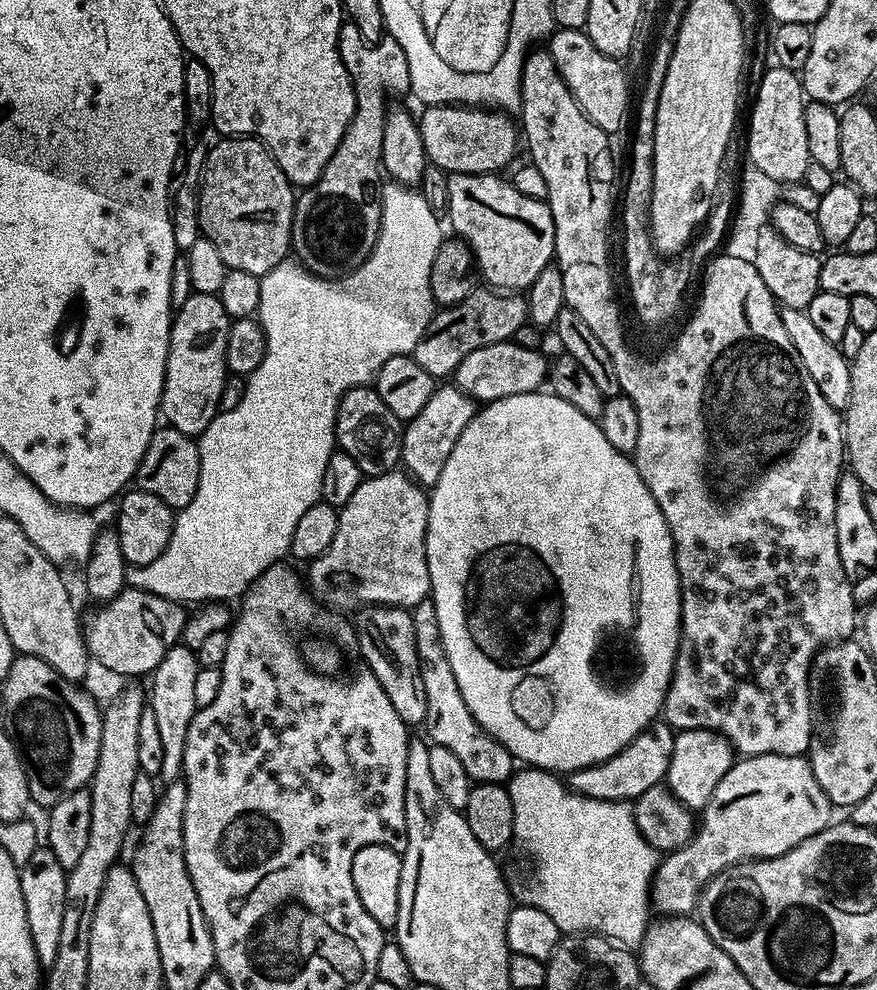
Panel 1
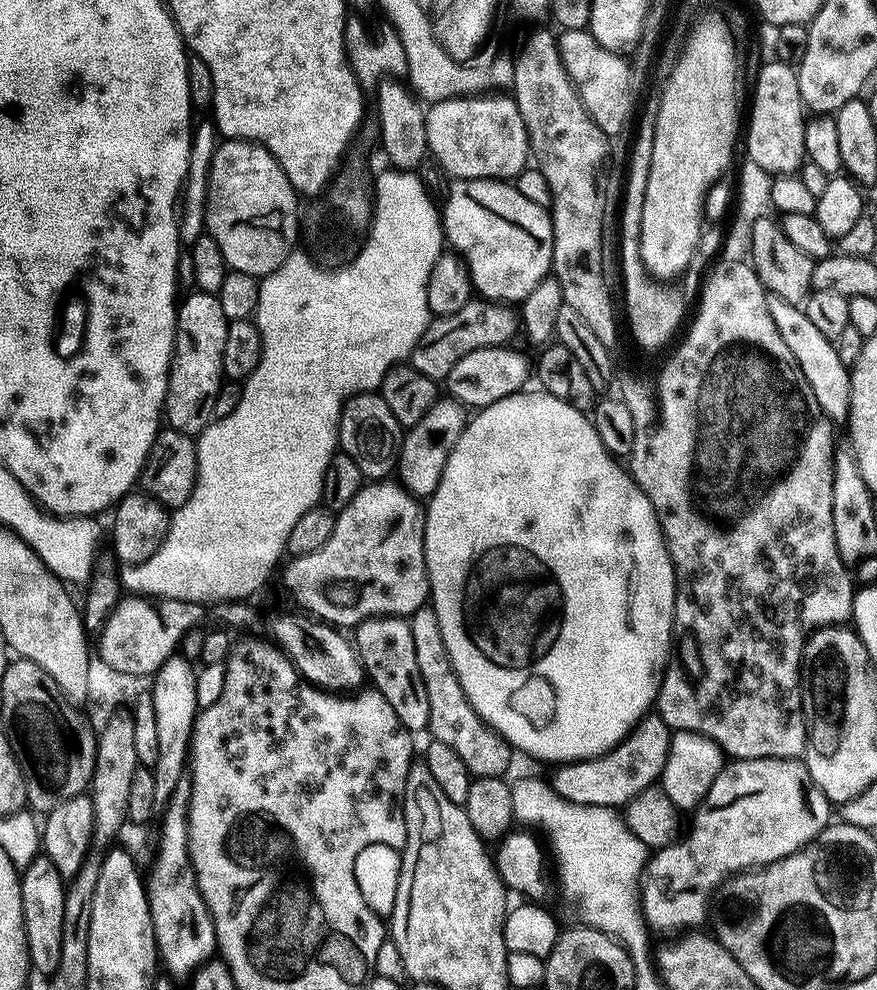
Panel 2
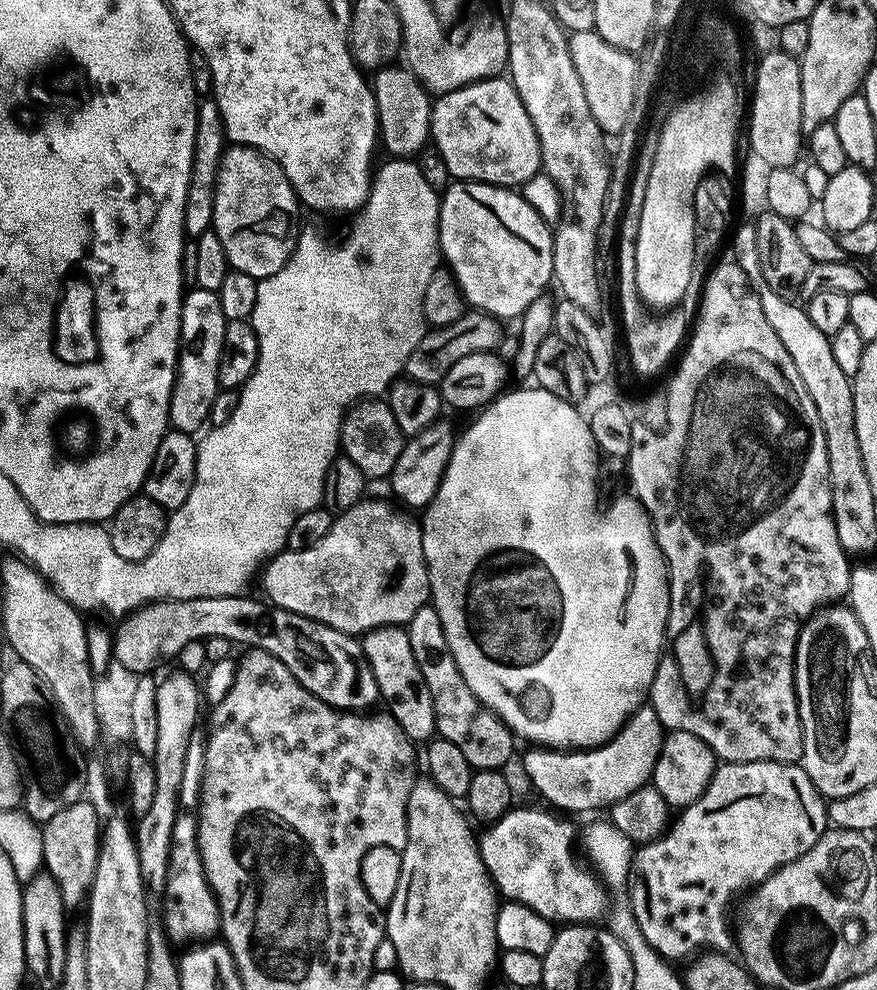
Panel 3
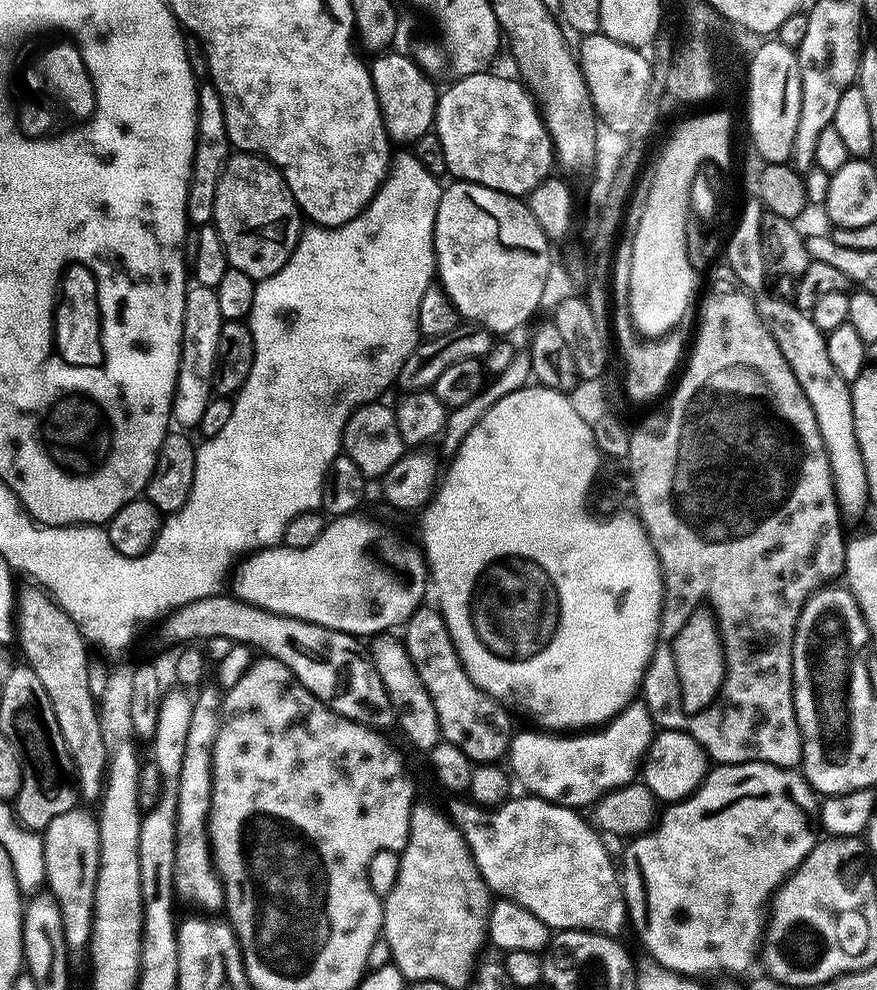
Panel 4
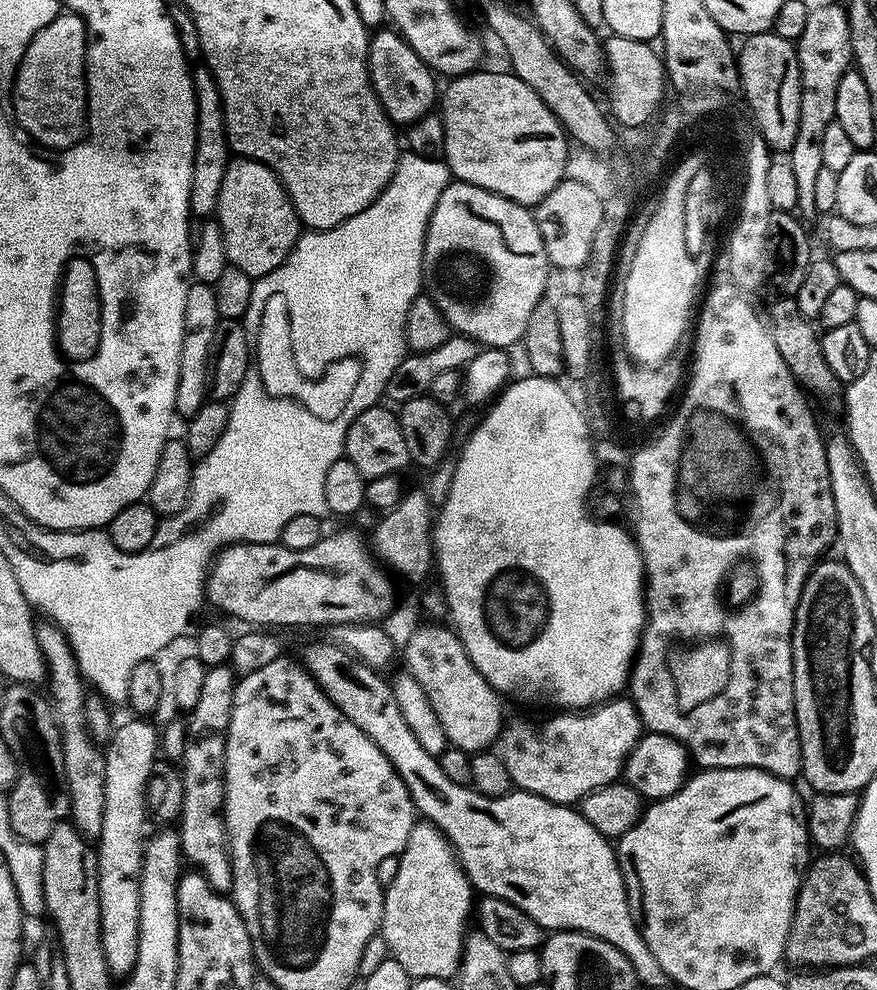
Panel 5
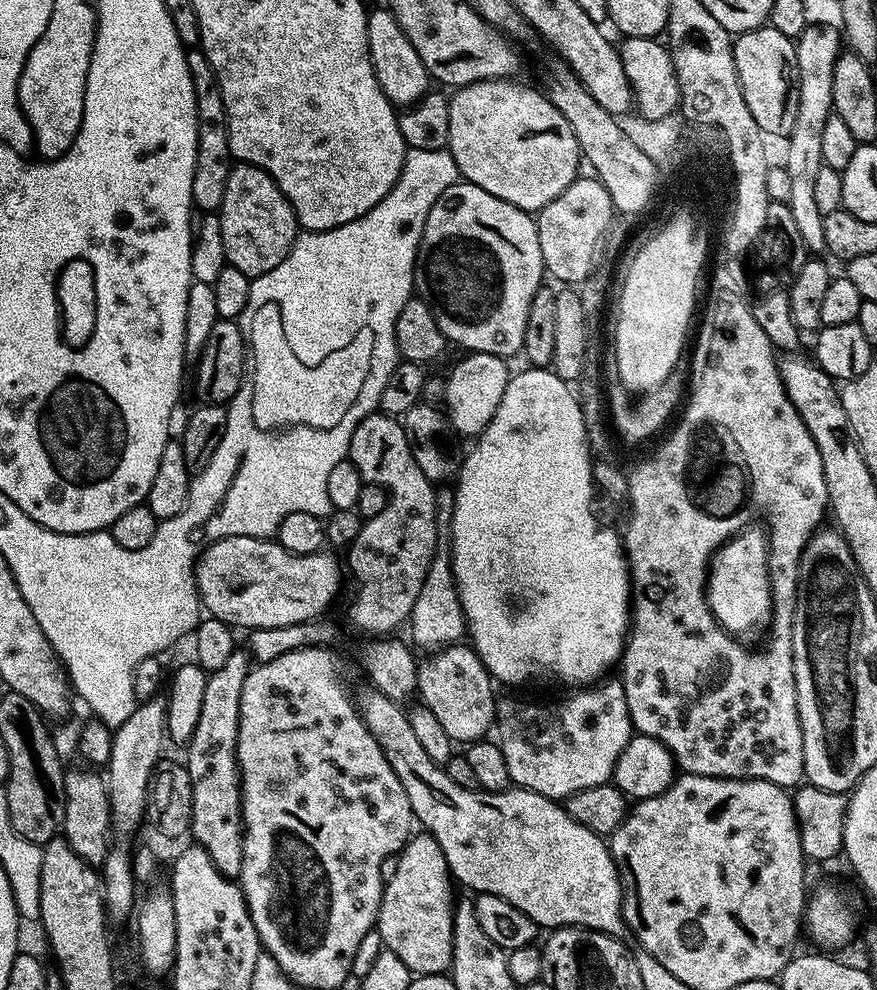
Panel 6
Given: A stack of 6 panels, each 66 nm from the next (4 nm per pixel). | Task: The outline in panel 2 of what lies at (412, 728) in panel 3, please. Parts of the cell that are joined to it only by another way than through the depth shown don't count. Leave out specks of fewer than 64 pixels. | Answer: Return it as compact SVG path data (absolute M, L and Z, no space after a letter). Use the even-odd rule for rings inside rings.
M373 616L355 625L356 652L364 664L371 687L394 706L398 722L413 734L427 729L430 718L430 698L426 698L426 682L418 670L418 657L414 654L414 634L407 619L398 616Z

